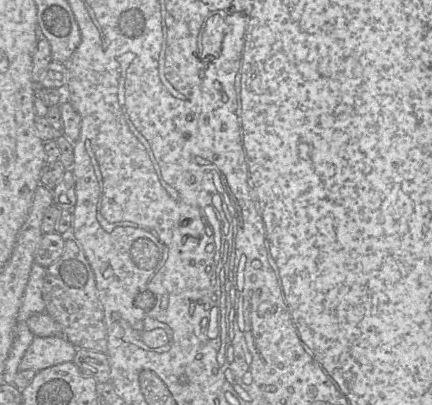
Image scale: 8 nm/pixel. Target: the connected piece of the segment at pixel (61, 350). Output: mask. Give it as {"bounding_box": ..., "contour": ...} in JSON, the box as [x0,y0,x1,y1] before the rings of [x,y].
{"bounding_box":[19,336,77,371],"contour":[[[35,336],[20,362],[19,370],[40,371],[73,362],[76,351],[77,348],[63,336]]]}

